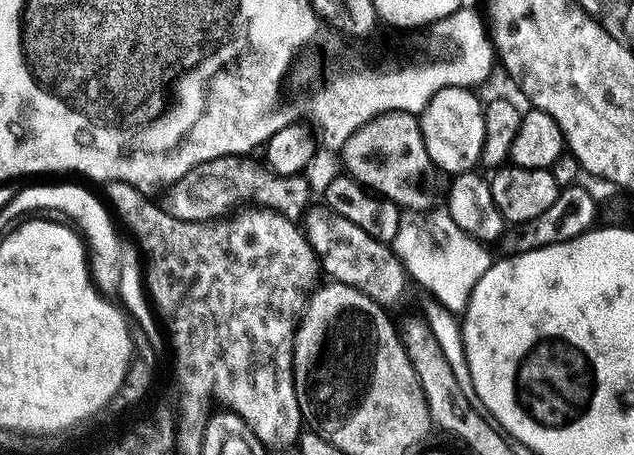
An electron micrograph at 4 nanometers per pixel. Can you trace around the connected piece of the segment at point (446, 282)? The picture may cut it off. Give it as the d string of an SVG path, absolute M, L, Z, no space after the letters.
M407 229L399 231L393 239L392 248L395 257L402 263L402 268L406 270L411 282L419 281L424 288L427 289L429 296L433 300L438 301L445 309L450 310L455 315L462 315L466 312L466 304L470 302L472 291L476 287L476 283L489 271L492 264L492 256L481 242L475 237L469 237L464 232L451 232L451 237L446 237L442 242L433 241L429 232L424 235L412 233Z

